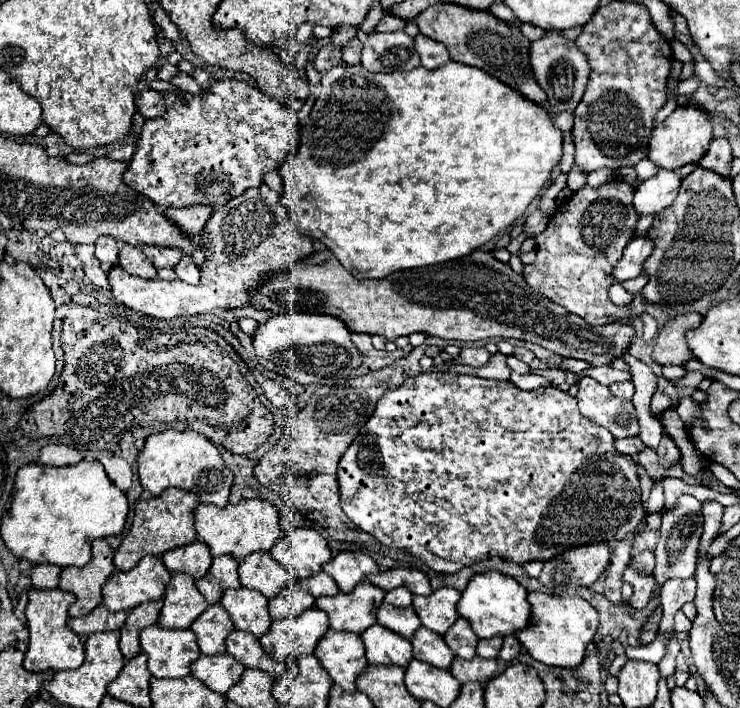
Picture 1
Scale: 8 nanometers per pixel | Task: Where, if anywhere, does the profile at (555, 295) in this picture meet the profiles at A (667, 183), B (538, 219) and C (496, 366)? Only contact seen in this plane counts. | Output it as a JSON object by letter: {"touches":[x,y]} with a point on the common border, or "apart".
{"A":{"touches":[633,204]},"B":{"touches":[544,229]},"C":"apart"}

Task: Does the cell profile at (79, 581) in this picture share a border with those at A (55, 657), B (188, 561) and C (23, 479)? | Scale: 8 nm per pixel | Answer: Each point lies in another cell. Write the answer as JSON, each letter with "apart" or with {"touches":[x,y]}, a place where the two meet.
{"A":{"touches":[73,602]},"B":"apart","C":{"touches":[89,560]}}

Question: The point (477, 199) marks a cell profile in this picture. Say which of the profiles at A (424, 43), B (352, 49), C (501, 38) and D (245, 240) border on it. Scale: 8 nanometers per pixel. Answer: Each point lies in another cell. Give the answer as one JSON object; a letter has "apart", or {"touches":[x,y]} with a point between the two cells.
{"A":{"touches":[434,68]},"B":{"touches":[350,65]},"C":{"touches":[505,83]},"D":{"touches":[293,219]}}

